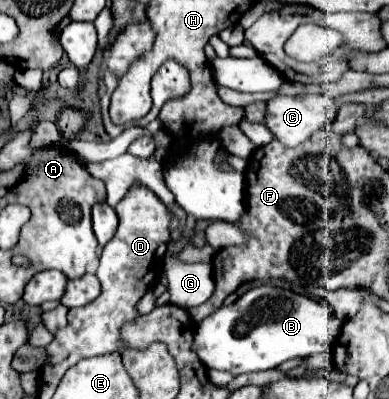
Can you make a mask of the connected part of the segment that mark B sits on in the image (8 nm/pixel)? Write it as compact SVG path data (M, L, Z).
M263 285L249 289L235 303L219 307L197 323L193 351L209 369L227 371L231 375L267 371L279 367L287 359L329 351L341 333L341 325L343 321L323 303L287 289Z

